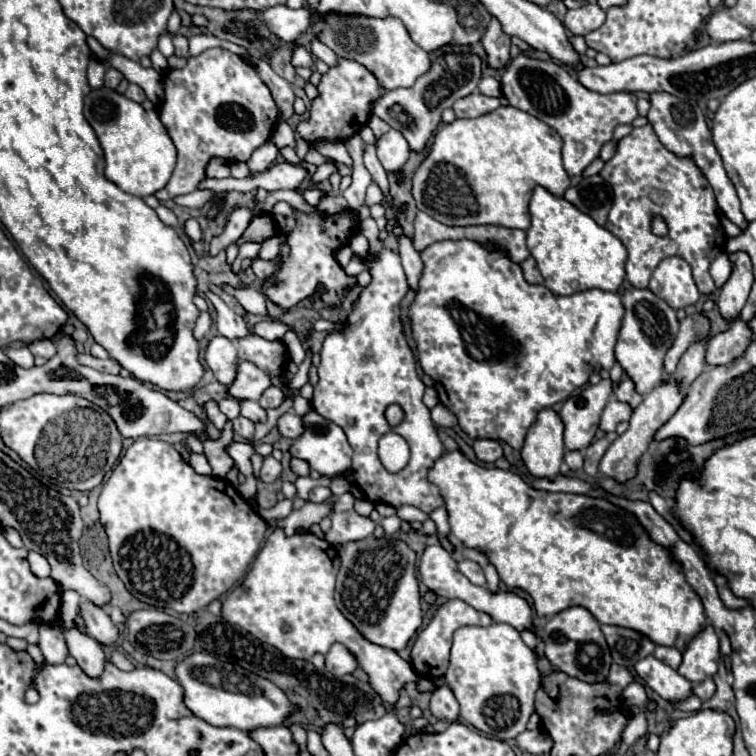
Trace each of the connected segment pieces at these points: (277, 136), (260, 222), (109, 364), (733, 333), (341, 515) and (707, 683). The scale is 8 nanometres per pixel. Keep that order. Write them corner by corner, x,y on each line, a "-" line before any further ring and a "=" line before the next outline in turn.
278,121
276,127
274,127
274,133
272,133
272,141
278,145
278,149
284,147
284,145
292,145
294,147
296,145
294,129
286,121
=
260,215
260,217
254,217
248,225
248,229
244,231
240,243
244,241
266,241
270,239
272,235
276,235
276,225
274,225
274,219
272,215
=
80,353
78,355
78,359
80,359
80,363
82,361
86,361
90,367
94,367
94,369
98,369
98,371
102,371
102,373
114,373
114,375
118,375
120,373
120,363
118,361
114,361
114,359
106,359
106,361
102,361
102,359
94,359
94,357
86,357
86,353
=
736,319
726,331
712,335
706,341
706,363
708,365
726,365
740,357
750,345
752,333
742,319
=
344,493
336,499
334,513
330,515
332,527
326,533
326,541
330,545
344,545
350,541
360,541
374,533
376,523
370,517
358,515
352,505
354,505
352,493
=
710,677
704,679
704,681
700,681
700,683
696,683
696,685
692,685
692,693
696,697
700,697
702,701
710,699
714,695
714,691
716,691
716,685
714,685
714,681

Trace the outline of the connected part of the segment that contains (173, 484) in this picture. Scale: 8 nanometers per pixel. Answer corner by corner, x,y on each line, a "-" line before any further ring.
134,441
98,499
114,571
142,603
176,613
194,613
230,591
258,553
268,523
226,481
198,475
164,441

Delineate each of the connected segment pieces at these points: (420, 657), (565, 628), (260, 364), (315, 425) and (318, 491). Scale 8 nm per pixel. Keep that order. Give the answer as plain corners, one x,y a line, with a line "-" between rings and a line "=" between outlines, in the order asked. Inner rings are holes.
460,599
446,601
436,611
434,619
430,621
430,625
418,635
418,639
416,639
414,647
412,647
412,667
424,679
438,679
438,677
442,677
446,673
446,669
448,669
448,657
450,657
450,647
452,647
454,631
464,627
464,625
490,625
490,623
492,623
492,617
488,613
476,611
468,603
464,603
=
568,607
556,613
544,625
540,639
544,643
546,659
568,677
576,677
584,683
604,683
612,667
612,655
608,643
600,631
600,623
584,607
=
250,333
242,339
236,339
236,347
238,347
240,361
254,363
270,379
276,379
290,363
288,349
282,341
268,341
264,337
=
308,411
306,415
302,415
302,423
304,423
304,433
292,441
290,445
290,455
296,459
302,459
310,465
310,469
318,471
320,475
340,475
350,467
350,459
352,459
352,449
346,441
346,433
330,419
324,419
322,415
318,415
316,411
=
316,487
316,489
310,491
308,501
312,501
312,503
324,503
324,501
328,501
330,497
332,497
332,491
330,491
328,487

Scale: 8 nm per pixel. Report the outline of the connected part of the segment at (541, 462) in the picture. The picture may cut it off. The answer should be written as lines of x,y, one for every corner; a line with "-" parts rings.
546,407
538,413
536,421
530,425
524,447
522,459
528,471
534,477
554,479
560,473
562,457
564,457
564,423
560,415

